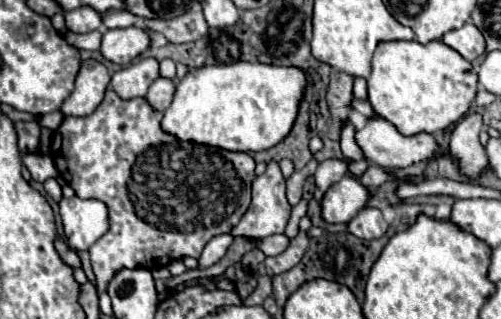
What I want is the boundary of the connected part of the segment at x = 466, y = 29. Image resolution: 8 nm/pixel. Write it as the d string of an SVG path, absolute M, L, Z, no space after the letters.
M466 23L460 29L448 31L442 41L454 51L458 51L466 61L474 61L476 57L484 55L484 37L474 23Z

